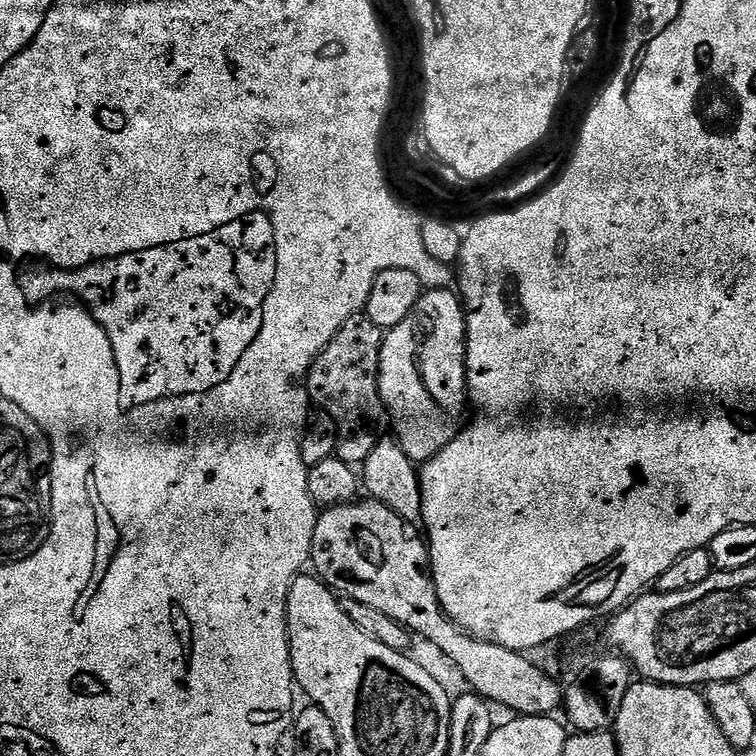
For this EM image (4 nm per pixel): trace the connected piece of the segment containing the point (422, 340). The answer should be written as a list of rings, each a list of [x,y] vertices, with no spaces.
[[[430,288],[421,291],[418,298],[418,306],[414,306],[414,310],[410,310],[410,314],[406,314],[406,318],[402,318],[402,322],[398,322],[398,326],[387,329],[384,334],[384,341],[380,350],[380,401],[384,404],[384,411],[387,419],[392,420],[392,428],[395,439],[399,440],[402,450],[417,466],[423,466],[428,461],[433,460],[438,453],[446,446],[450,446],[450,442],[459,434],[462,427],[460,419],[464,416],[464,408],[466,412],[466,389],[468,379],[466,378],[466,318],[464,317],[463,303],[452,288]]]

